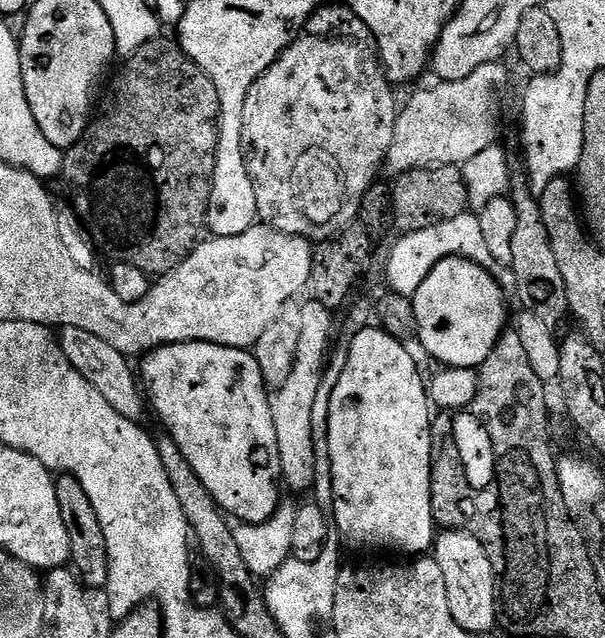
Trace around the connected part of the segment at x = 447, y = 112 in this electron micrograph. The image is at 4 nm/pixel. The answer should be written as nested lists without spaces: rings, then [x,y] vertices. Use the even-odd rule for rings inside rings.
[[[495,61],[494,63],[486,63],[482,67],[478,67],[478,71],[474,71],[474,75],[470,75],[466,79],[458,79],[457,81],[440,81],[436,83],[433,89],[424,89],[421,93],[416,93],[408,101],[408,106],[401,108],[398,113],[398,120],[396,123],[396,130],[394,131],[394,143],[388,152],[388,159],[386,162],[387,172],[392,172],[392,175],[399,175],[402,173],[409,173],[415,169],[433,169],[439,165],[459,165],[463,166],[465,161],[474,159],[474,155],[478,155],[482,151],[486,151],[486,147],[497,144],[498,137],[496,137],[496,124],[500,121],[500,92],[508,85],[508,69],[504,63]]]

